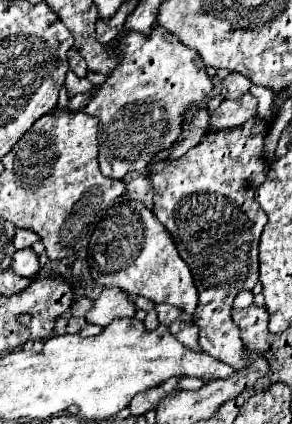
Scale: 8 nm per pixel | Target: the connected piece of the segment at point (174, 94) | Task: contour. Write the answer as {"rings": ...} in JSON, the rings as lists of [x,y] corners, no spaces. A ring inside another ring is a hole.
{"rings":[[[154,27],[148,41],[140,41],[140,33],[128,33],[120,39],[120,65],[110,73],[104,85],[94,87],[88,95],[82,95],[80,111],[88,115],[96,115],[100,119],[98,131],[98,161],[100,171],[112,179],[124,179],[132,171],[144,171],[148,163],[164,149],[170,149],[172,143],[182,133],[184,111],[192,105],[198,107],[212,93],[212,79],[204,69],[202,57],[196,51],[190,51],[182,45],[172,33]]]}

